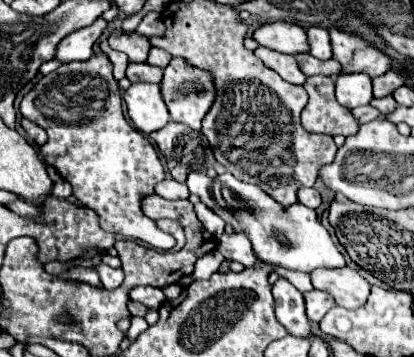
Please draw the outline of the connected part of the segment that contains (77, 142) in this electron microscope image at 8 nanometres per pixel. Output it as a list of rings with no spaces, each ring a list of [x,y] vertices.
[[[103,53],[93,55],[87,61],[73,61],[73,63],[61,65],[57,71],[45,75],[23,97],[19,113],[47,131],[49,141],[41,147],[41,155],[45,163],[55,167],[61,173],[61,177],[73,185],[73,195],[79,199],[81,205],[99,213],[99,221],[105,231],[113,231],[129,239],[141,239],[153,245],[155,249],[169,251],[175,245],[175,239],[169,233],[161,231],[155,225],[155,221],[143,215],[141,211],[141,197],[147,197],[149,193],[153,193],[153,187],[165,177],[165,171],[149,139],[125,121],[123,109],[121,109],[119,85],[113,79],[111,71],[113,67],[109,65],[109,59]]]

